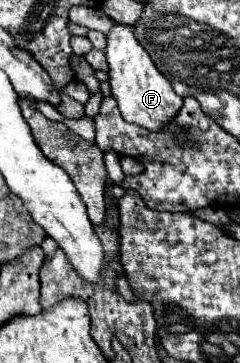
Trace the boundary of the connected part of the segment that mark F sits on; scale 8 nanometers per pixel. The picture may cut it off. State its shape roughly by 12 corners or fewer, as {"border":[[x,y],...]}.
{"border":[[107,33],[111,93],[125,121],[159,131],[183,99],[133,37]]}

